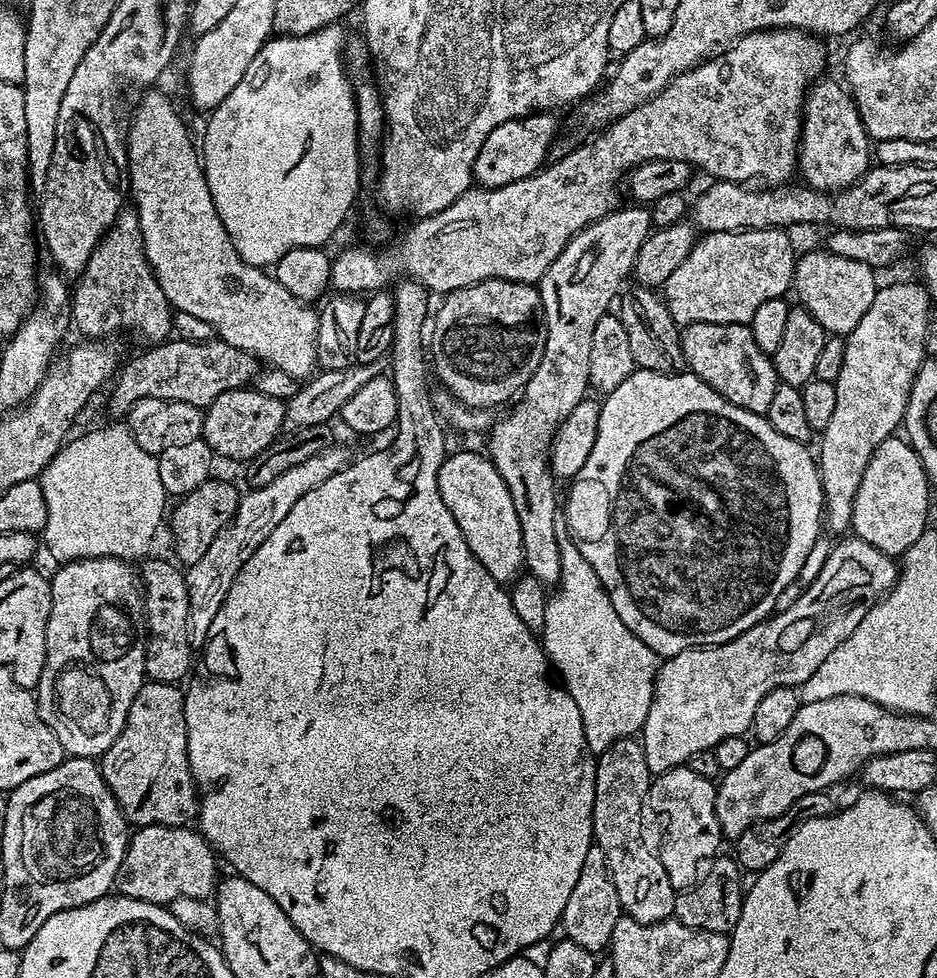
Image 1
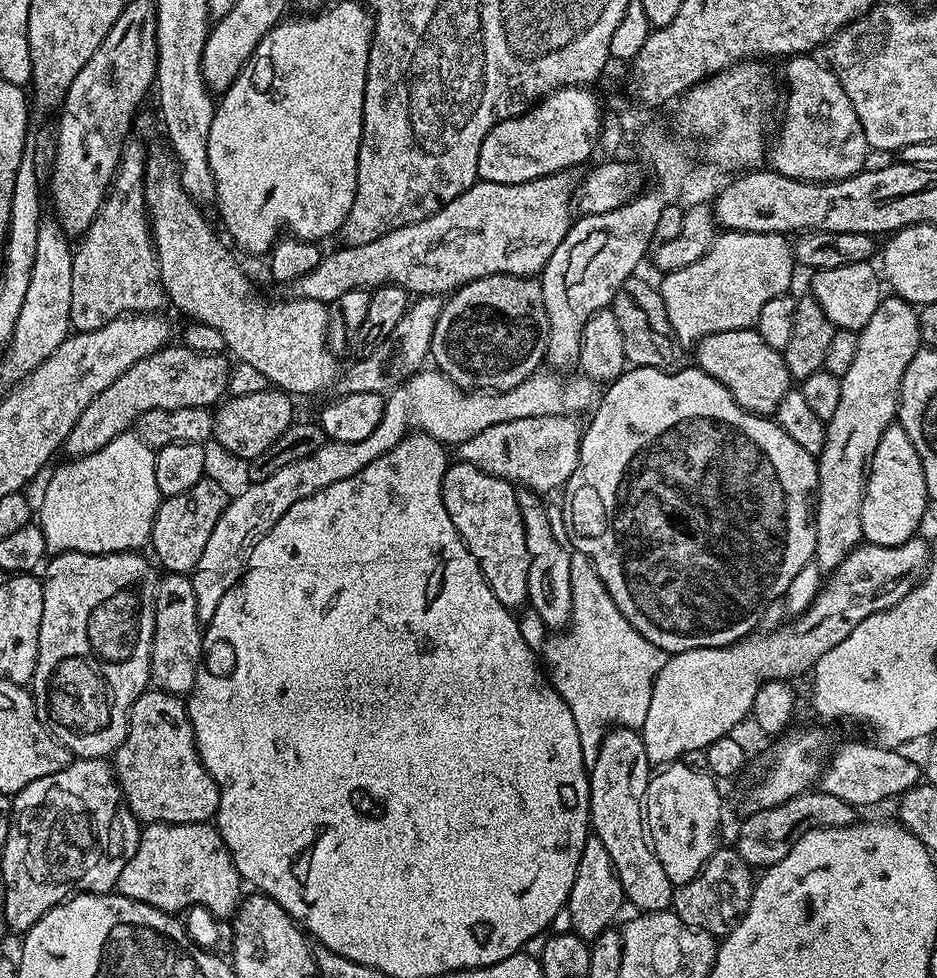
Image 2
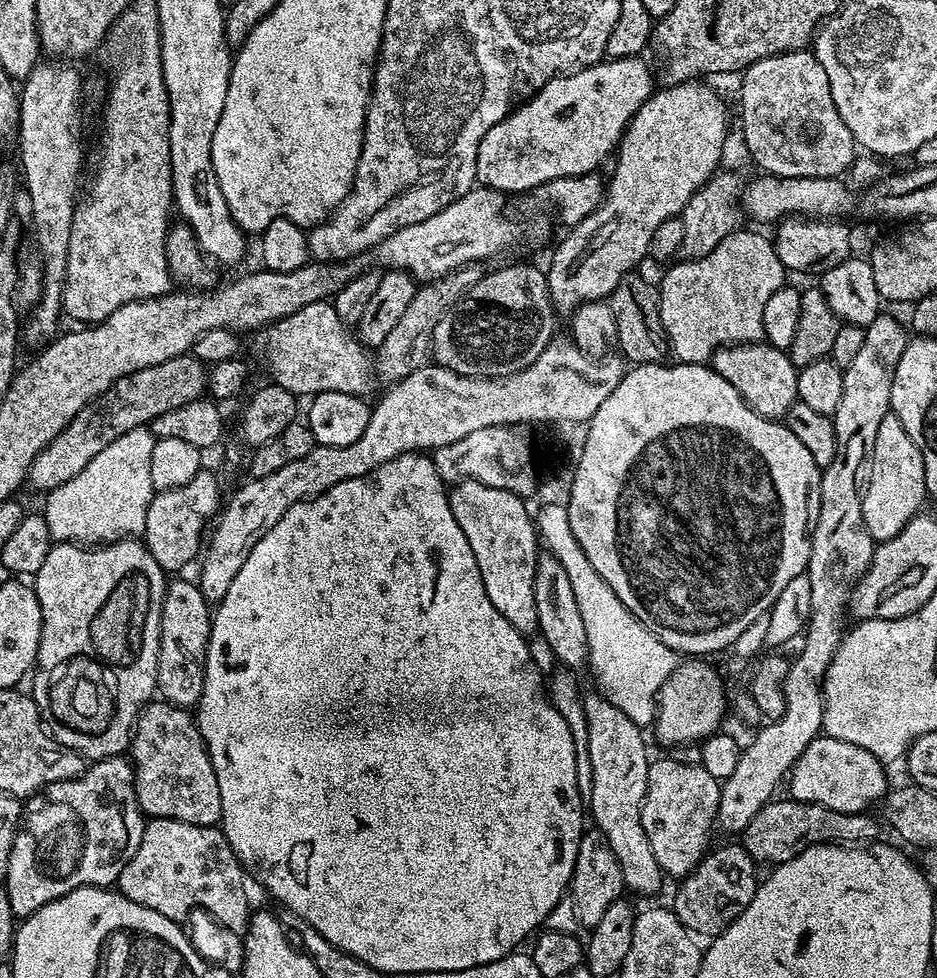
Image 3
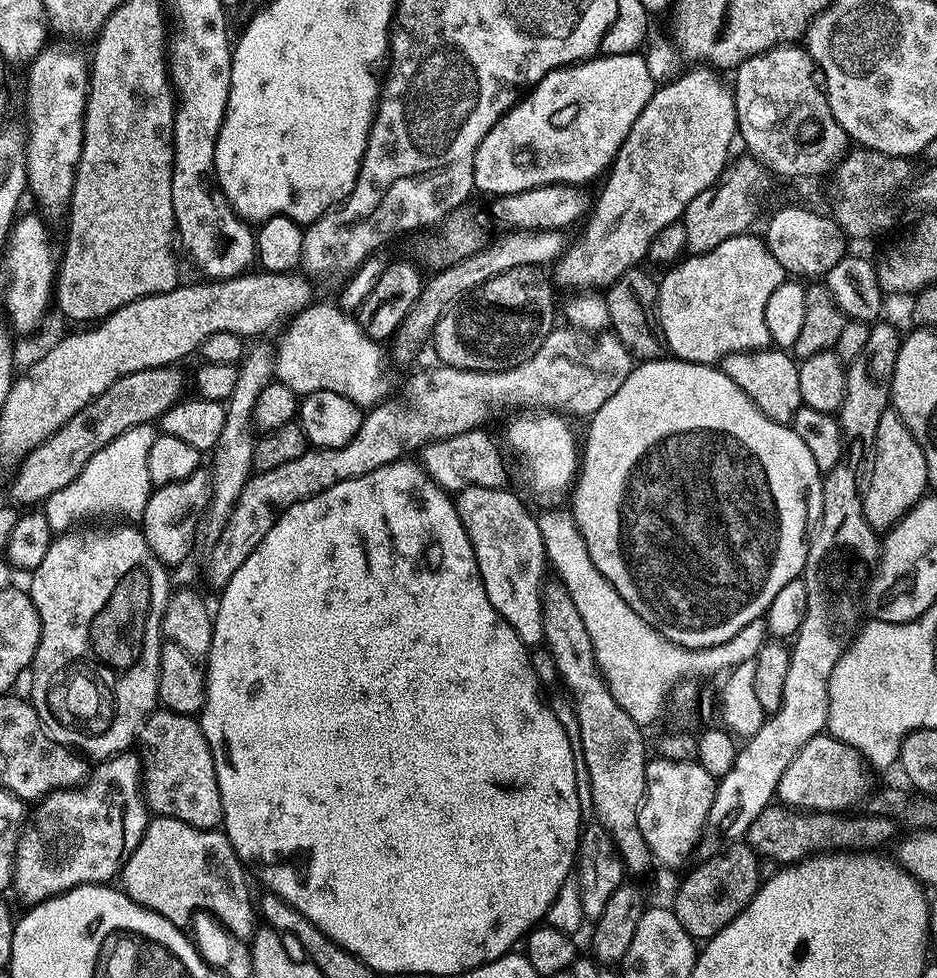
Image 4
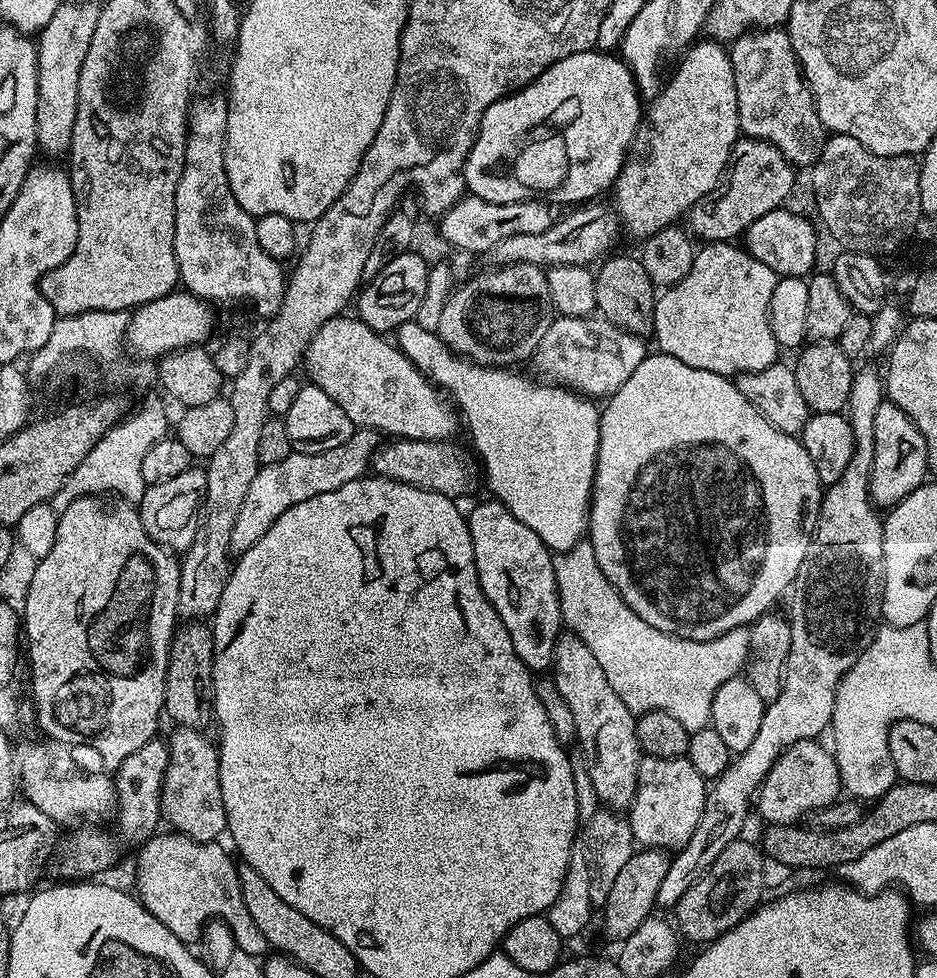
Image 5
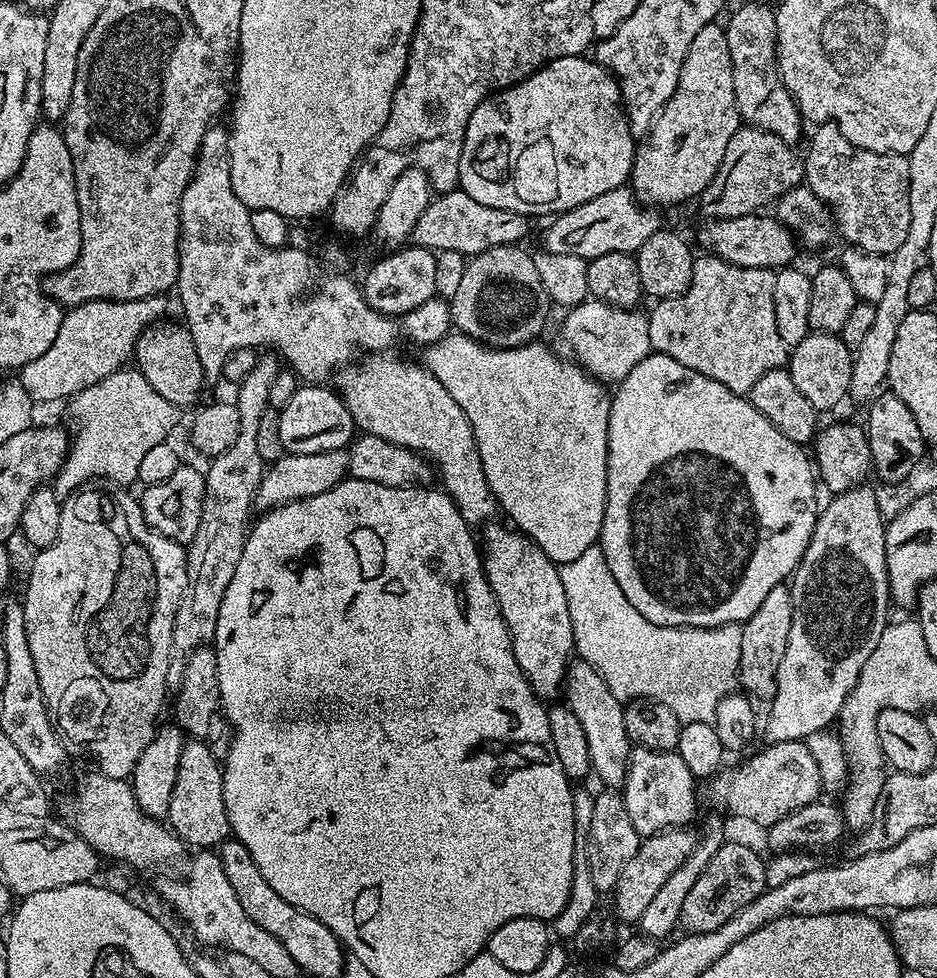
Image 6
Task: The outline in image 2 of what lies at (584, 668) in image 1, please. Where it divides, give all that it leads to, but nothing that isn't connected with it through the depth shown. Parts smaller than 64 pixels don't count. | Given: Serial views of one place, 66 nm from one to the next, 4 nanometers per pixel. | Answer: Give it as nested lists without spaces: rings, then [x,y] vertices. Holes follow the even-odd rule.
[[[575,550],[569,553],[569,558],[572,618],[563,634],[549,635],[548,641],[544,643],[542,660],[546,665],[547,679],[566,702],[566,706],[570,706],[570,714],[574,714],[574,726],[578,726],[578,738],[582,742],[584,767],[590,770],[594,762],[598,762],[602,738],[613,726],[643,729],[646,710],[650,707],[652,687],[658,670],[662,670],[666,654],[658,646],[654,646],[654,642],[642,638],[642,634],[638,634],[638,630],[634,630],[634,626],[626,622],[622,610],[614,606],[614,598],[610,598],[602,578],[598,578],[591,560]]]

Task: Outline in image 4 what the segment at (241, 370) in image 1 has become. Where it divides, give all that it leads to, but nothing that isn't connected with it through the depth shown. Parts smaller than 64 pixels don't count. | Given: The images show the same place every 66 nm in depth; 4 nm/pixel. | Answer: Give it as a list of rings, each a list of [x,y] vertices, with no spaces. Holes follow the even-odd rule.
[[[147,368],[134,374],[126,374],[114,381],[98,398],[94,398],[74,418],[42,441],[36,448],[30,449],[26,456],[19,461],[20,469],[12,480],[12,500],[16,506],[40,506],[50,498],[50,494],[58,494],[62,486],[70,486],[74,478],[114,438],[126,434],[134,426],[152,424],[159,421],[167,408],[181,399],[180,378],[177,369]]]

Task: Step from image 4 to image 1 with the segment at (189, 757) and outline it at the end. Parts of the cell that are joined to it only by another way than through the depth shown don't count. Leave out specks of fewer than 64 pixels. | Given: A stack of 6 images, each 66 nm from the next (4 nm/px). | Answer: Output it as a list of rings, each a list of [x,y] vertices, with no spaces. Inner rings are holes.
[[[148,680],[142,685],[130,706],[122,734],[118,734],[110,750],[99,757],[98,763],[106,786],[114,794],[120,813],[127,818],[129,825],[145,828],[151,824],[161,824],[182,828],[197,819],[200,796],[188,761],[184,692],[177,685],[157,680]]]

